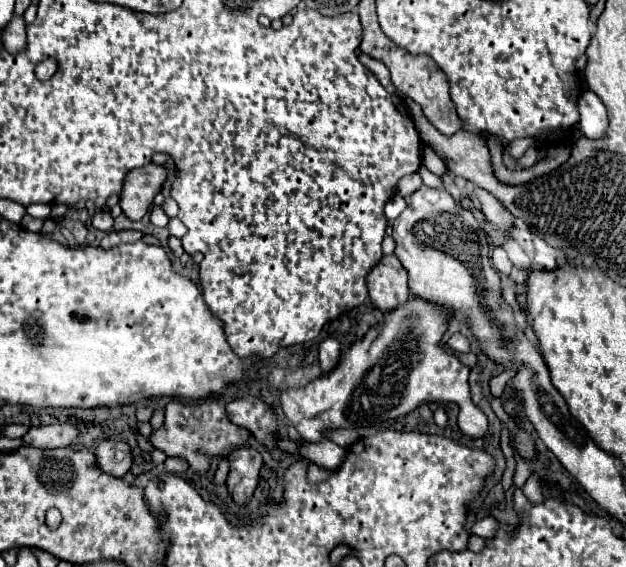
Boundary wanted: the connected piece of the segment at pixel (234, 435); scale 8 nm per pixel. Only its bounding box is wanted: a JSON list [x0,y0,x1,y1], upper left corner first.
[149,400,251,474]

